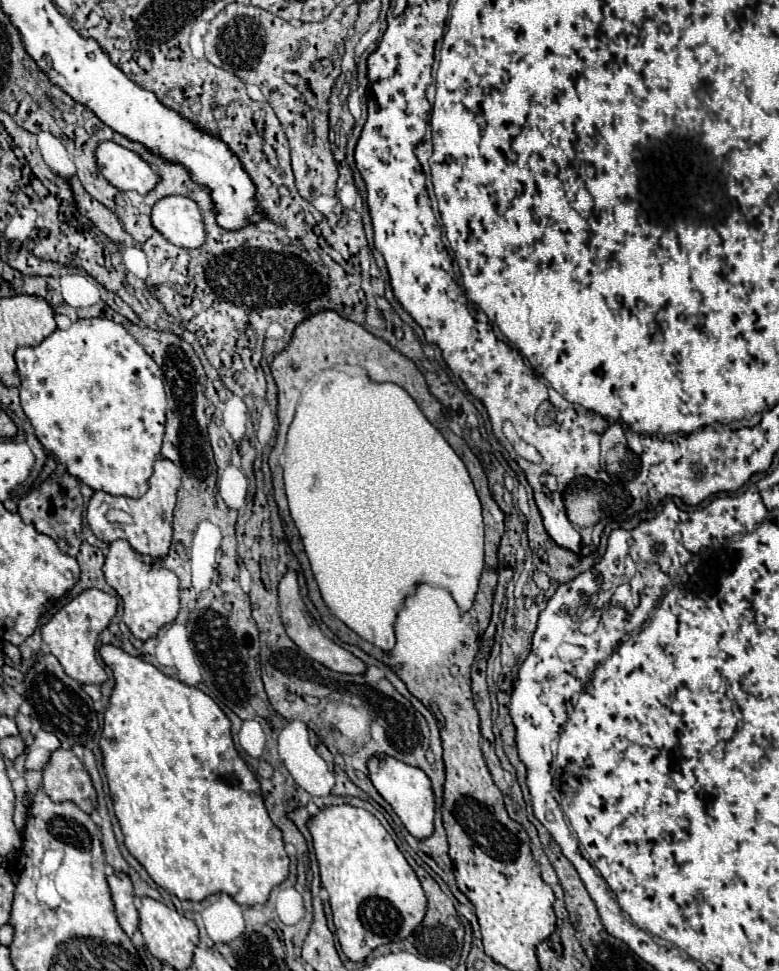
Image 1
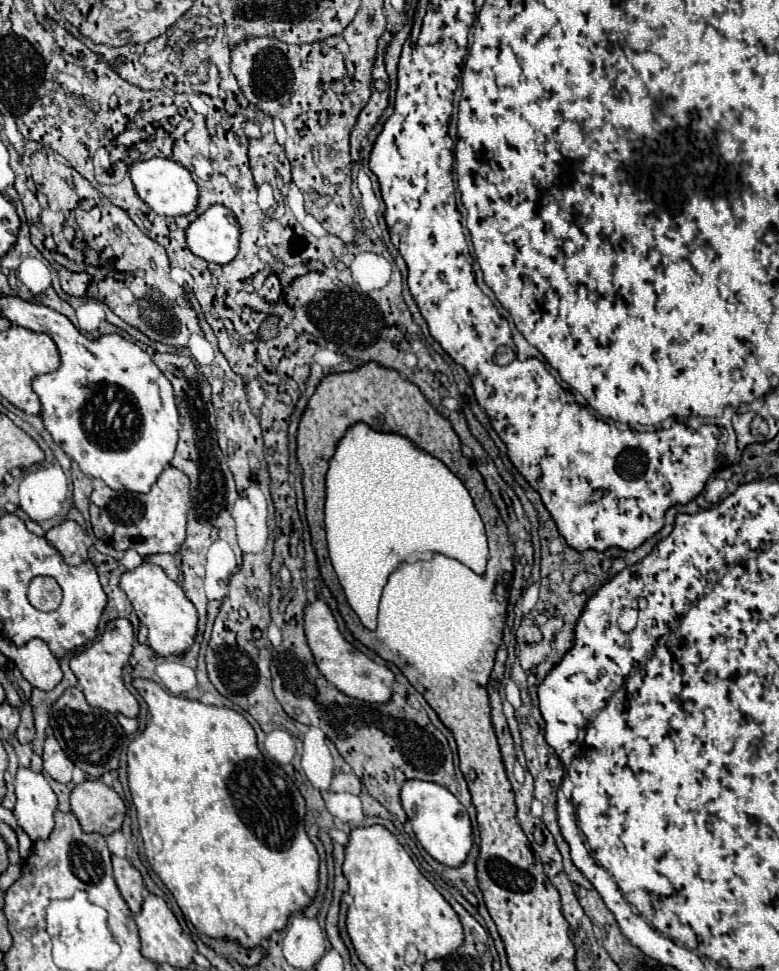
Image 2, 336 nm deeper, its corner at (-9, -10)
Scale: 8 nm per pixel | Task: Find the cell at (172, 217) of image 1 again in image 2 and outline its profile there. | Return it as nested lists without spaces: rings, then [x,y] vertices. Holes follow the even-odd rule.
[[[211,206],[187,228],[189,250],[213,264],[225,266],[239,252],[239,222],[235,226],[235,214],[225,206]]]

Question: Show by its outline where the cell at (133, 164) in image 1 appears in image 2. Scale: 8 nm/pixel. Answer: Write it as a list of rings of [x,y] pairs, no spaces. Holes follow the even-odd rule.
[[[151,158],[151,160],[133,162],[131,180],[133,180],[133,186],[135,186],[137,194],[141,196],[141,200],[149,208],[153,208],[157,214],[181,216],[181,214],[193,212],[199,204],[199,188],[197,188],[197,182],[193,180],[193,174],[185,166],[181,166],[173,160]]]

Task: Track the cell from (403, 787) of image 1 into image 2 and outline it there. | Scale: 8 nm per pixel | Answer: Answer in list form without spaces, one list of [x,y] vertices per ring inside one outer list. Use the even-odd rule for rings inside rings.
[[[407,780],[401,788],[401,804],[407,812],[417,840],[431,858],[449,868],[457,868],[467,860],[467,854],[473,846],[471,820],[467,808],[445,786],[421,780]]]

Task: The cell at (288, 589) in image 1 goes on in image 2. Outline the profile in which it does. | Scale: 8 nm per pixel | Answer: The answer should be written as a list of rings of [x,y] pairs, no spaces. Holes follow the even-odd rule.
[[[317,600],[313,604],[307,604],[307,608],[305,608],[305,636],[307,636],[309,648],[313,652],[313,658],[315,658],[319,672],[327,678],[327,682],[337,686],[337,690],[341,690],[343,694],[347,694],[351,698],[365,700],[365,702],[375,702],[375,704],[389,702],[391,692],[393,692],[393,684],[395,684],[395,674],[385,664],[373,662],[369,656],[365,656],[361,650],[357,650],[353,644],[349,644],[343,638],[335,616],[325,602]]]

